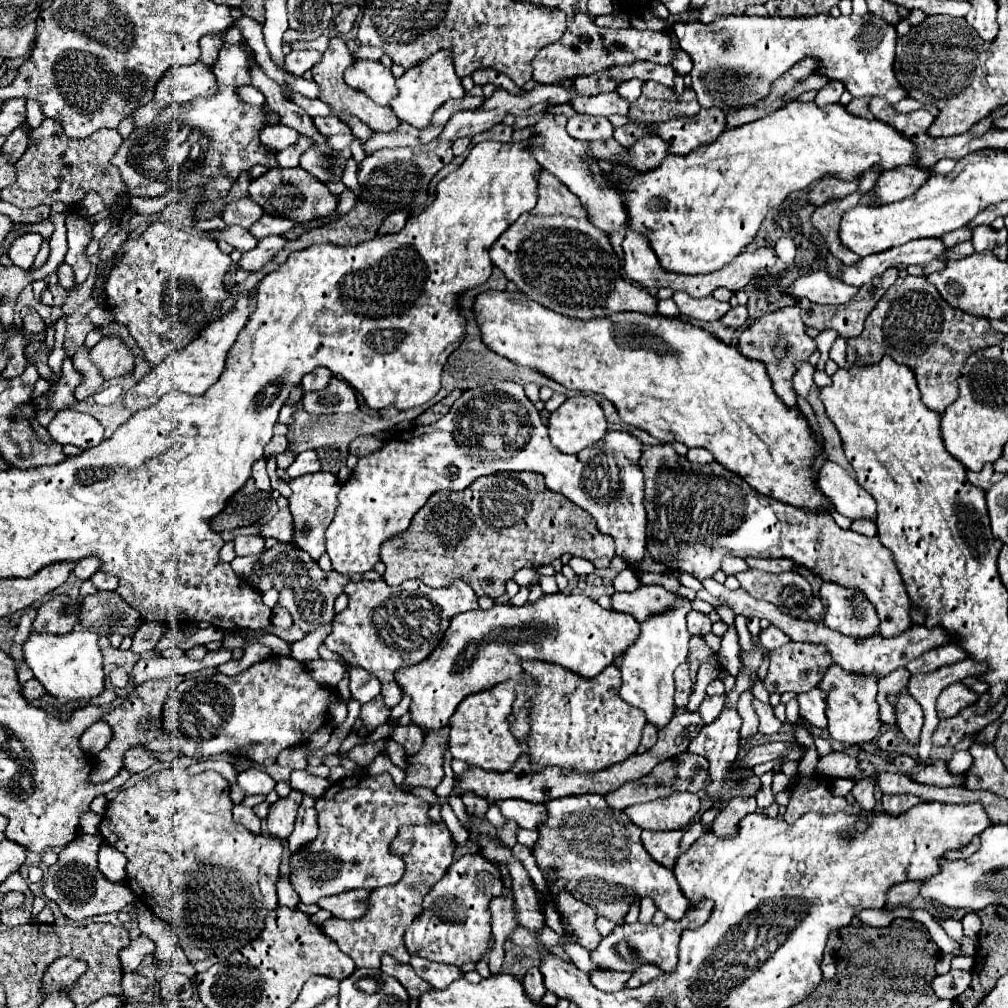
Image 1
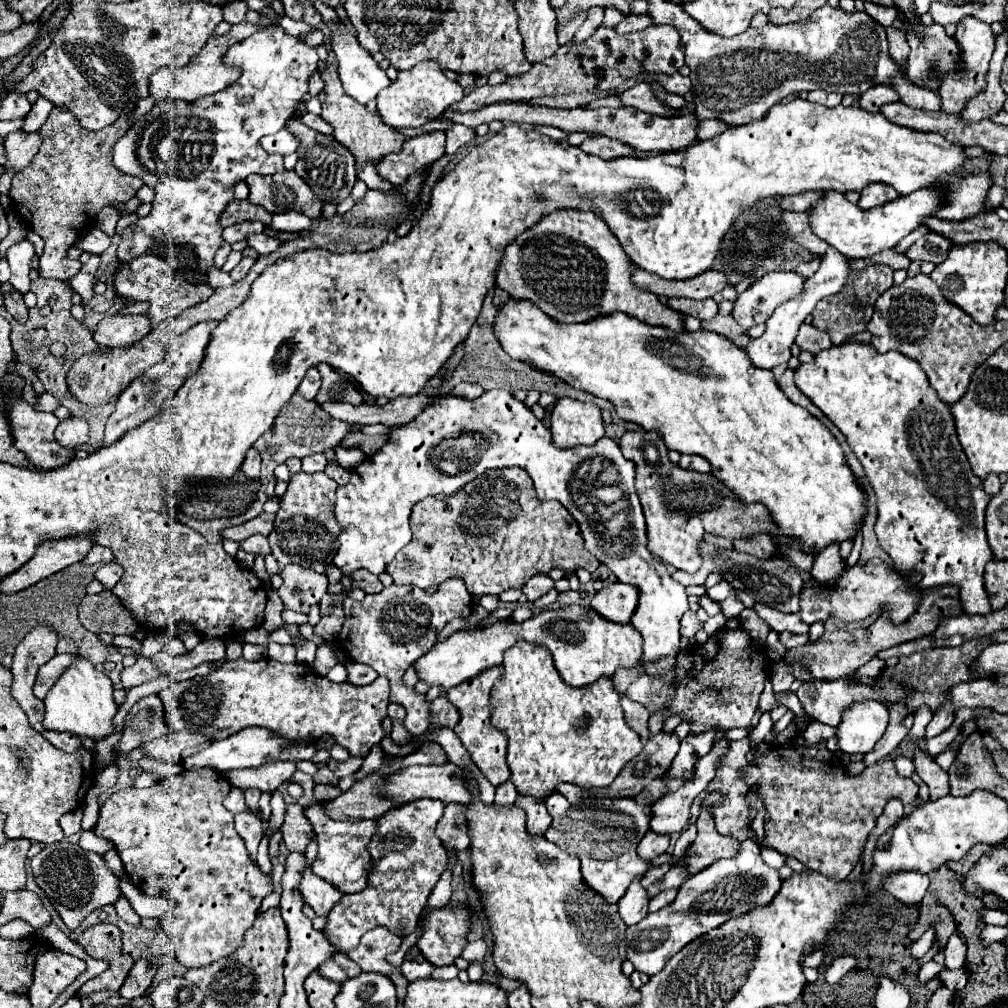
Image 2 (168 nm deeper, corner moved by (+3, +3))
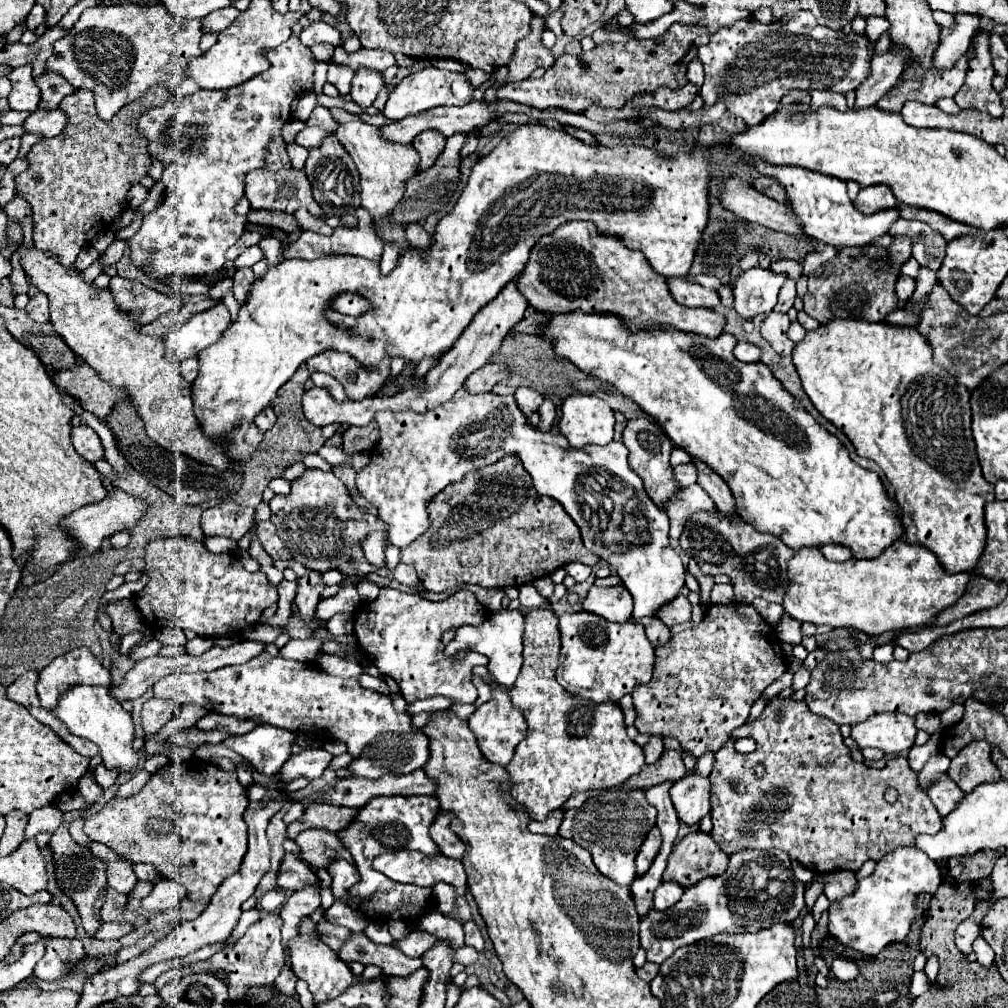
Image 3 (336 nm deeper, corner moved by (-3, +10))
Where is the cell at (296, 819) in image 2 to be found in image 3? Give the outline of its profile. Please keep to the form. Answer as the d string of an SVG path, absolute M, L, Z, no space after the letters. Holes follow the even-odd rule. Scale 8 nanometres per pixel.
M304 830L302 834L296 836L296 844L302 850L302 858L316 868L328 868L334 858L344 858L352 860L352 854L340 844L338 836L334 832L326 830Z

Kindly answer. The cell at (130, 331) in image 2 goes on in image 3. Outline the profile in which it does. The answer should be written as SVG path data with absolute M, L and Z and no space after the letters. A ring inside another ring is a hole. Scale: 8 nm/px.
M120 276L112 278L110 290L116 298L116 304L122 310L140 310L142 312L142 316L138 318L138 322L142 322L142 324L150 324L160 314L166 314L170 310L178 310L184 306L184 302L176 296L160 294L160 292L140 284L138 280L128 280L128 278L120 278Z

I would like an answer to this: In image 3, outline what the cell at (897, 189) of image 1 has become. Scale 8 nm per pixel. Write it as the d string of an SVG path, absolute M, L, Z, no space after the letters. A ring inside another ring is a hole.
M870 186L862 188L854 200L854 208L862 214L874 214L876 210L888 210L896 206L894 194L890 194L886 186Z

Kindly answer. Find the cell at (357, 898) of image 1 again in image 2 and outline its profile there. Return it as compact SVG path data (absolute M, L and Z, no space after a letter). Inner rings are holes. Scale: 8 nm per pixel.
M310 869L304 873L304 879L300 883L300 891L304 895L304 901L316 911L316 915L320 917L328 917L328 913L332 911L332 905L336 905L336 901L340 901L340 897L344 897L340 893L340 889L336 889L332 883L316 877Z

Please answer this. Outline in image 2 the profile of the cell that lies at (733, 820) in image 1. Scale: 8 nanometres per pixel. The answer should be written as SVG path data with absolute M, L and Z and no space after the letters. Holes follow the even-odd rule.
M704 805L700 809L696 825L698 825L698 837L692 841L690 857L686 861L688 871L692 875L706 869L718 859L734 857L740 847L740 841L736 841L734 837L722 837L720 833L716 833L716 823L712 821L712 807Z

